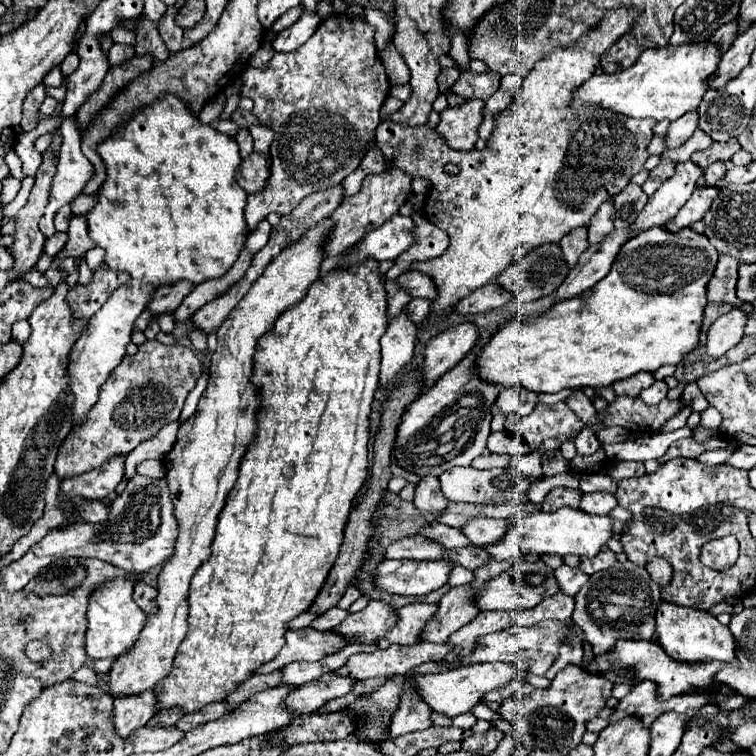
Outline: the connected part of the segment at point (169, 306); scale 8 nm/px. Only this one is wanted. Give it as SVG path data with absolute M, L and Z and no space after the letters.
M177 281L177 285L165 285L161 289L157 289L153 301L149 303L149 311L153 315L159 313L173 313L185 295L189 295L195 287L189 285L189 281Z

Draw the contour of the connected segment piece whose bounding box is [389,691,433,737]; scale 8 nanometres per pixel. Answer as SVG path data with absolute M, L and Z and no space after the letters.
M407 691L405 697L403 697L403 703L399 707L399 711L393 717L389 737L403 735L403 733L409 733L409 731L429 729L433 725L433 721L431 721L431 711L425 705L427 703L423 699L415 697L411 691Z

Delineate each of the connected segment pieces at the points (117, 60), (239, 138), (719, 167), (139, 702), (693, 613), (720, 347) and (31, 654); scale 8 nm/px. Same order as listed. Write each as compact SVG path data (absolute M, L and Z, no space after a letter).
M113 43L111 49L109 49L109 63L111 63L111 65L121 65L121 63L125 63L127 59L131 59L133 53L135 53L133 45Z
M239 129L237 135L235 135L235 141L239 143L239 149L241 149L241 157L249 157L253 153L253 139L249 135L247 129Z
M717 161L717 163L711 163L707 169L705 169L705 175L703 175L703 179L705 179L705 185L715 185L723 175L725 175L725 171L727 171L727 167L725 167L725 163L721 163L721 161Z
M149 689L137 697L115 699L115 729L121 737L127 737L133 729L145 727L147 721L157 713L157 697Z
M661 603L657 607L657 621L655 621L655 637L665 653L677 661L707 661L719 659L737 663L735 659L735 641L729 627L721 625L711 613L691 607L679 607L675 603Z
M731 309L727 315L721 315L707 329L707 353L711 357L723 357L731 347L735 347L743 337L747 315L741 309Z
M31 641L29 645L27 645L27 649L25 649L25 655L31 659L31 661L45 661L45 659L49 659L49 653L51 653L51 649L49 649L49 645L45 645L43 641Z

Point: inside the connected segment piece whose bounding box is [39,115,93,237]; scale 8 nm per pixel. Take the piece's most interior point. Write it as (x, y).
(73, 170)

